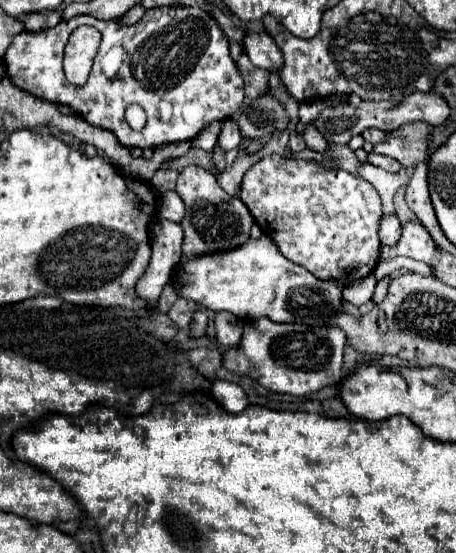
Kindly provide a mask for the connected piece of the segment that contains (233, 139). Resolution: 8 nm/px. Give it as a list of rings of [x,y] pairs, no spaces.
[[[226,120],[224,122],[224,128],[222,128],[220,136],[218,136],[218,142],[220,142],[222,148],[236,148],[240,144],[242,136],[240,136],[236,123],[238,123],[236,120]]]

